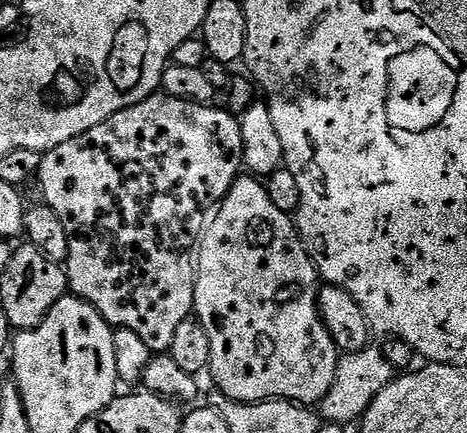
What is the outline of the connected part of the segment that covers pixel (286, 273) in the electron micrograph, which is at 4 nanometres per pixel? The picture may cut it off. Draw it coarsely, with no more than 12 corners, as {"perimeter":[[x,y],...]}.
{"perimeter":[[264,181],[206,225],[193,308],[236,402],[331,392],[319,275]]}

